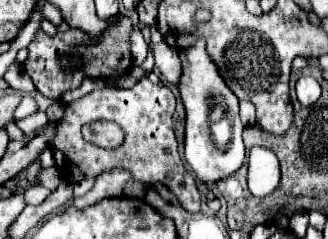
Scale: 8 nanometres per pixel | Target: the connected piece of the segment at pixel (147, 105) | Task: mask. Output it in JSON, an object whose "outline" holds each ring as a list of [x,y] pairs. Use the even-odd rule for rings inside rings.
{"outline":[[[141,79],[137,85],[129,89],[121,87],[97,89],[81,97],[79,101],[65,105],[65,113],[55,125],[55,137],[51,139],[49,149],[59,151],[63,159],[69,163],[69,167],[63,171],[67,173],[69,181],[97,179],[105,171],[127,169],[135,181],[167,185],[189,213],[197,213],[201,211],[201,197],[197,191],[195,177],[189,175],[189,171],[183,167],[177,151],[173,111],[175,111],[173,91],[167,85],[155,85],[149,79]],[[97,119],[113,121],[123,129],[125,139],[119,147],[105,149],[83,139],[81,127]]]}

